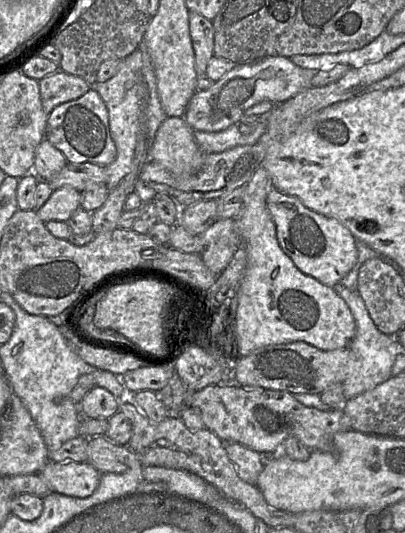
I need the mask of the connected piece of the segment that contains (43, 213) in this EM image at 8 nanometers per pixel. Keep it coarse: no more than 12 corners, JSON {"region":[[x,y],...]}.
{"region":[[65,185],[35,211],[43,222],[67,222],[81,207],[81,192]]}

